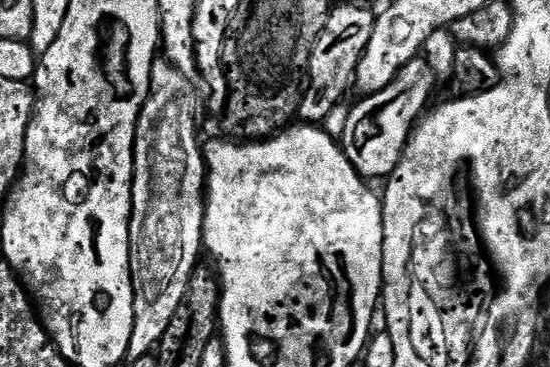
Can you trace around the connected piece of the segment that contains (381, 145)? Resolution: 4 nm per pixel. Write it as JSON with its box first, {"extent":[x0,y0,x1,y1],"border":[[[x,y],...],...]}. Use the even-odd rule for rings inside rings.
{"extent":[339,56,438,179],"border":[[[424,56],[412,57],[405,66],[395,75],[395,79],[387,87],[383,87],[377,93],[371,93],[360,98],[361,102],[355,104],[349,110],[349,118],[345,124],[345,130],[339,134],[339,144],[344,149],[347,159],[355,166],[358,173],[366,179],[381,177],[388,179],[393,174],[395,167],[401,161],[405,153],[405,144],[415,128],[415,123],[420,122],[426,112],[429,100],[433,97],[433,88],[438,88],[437,72],[425,62]]]}

